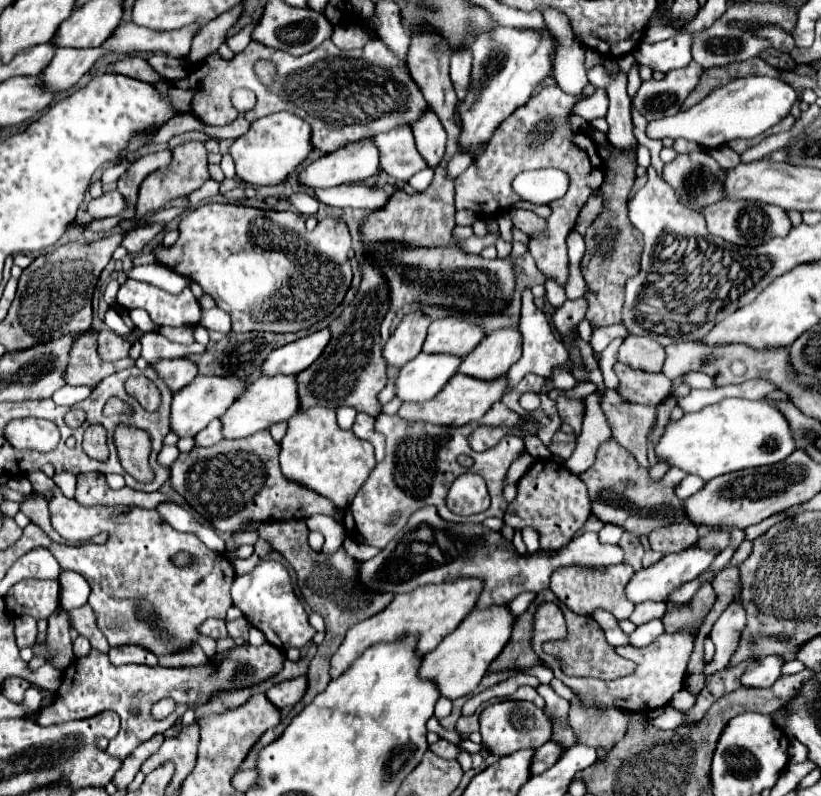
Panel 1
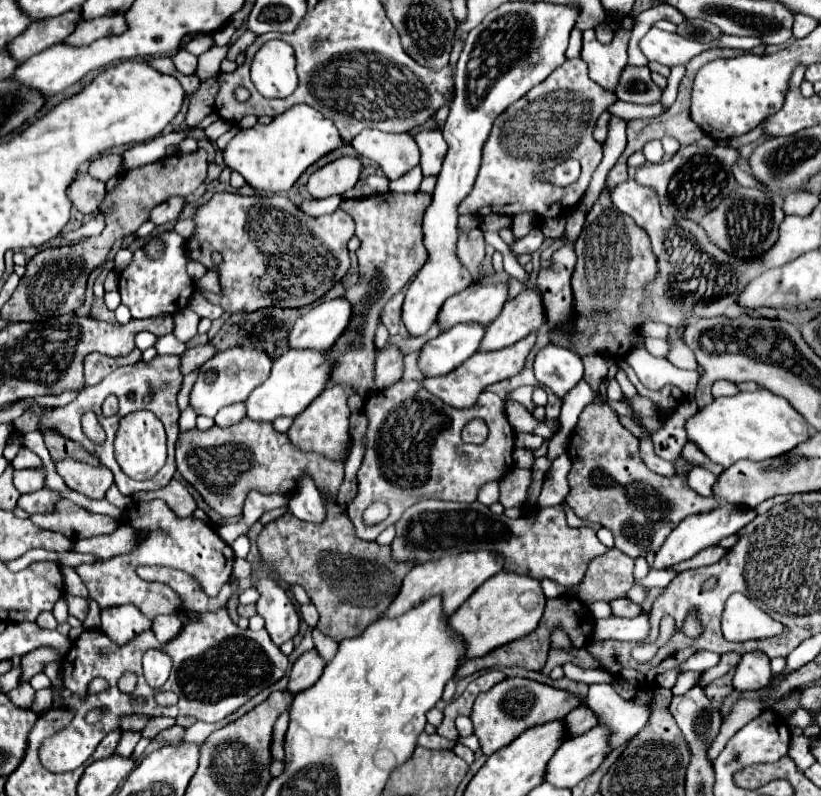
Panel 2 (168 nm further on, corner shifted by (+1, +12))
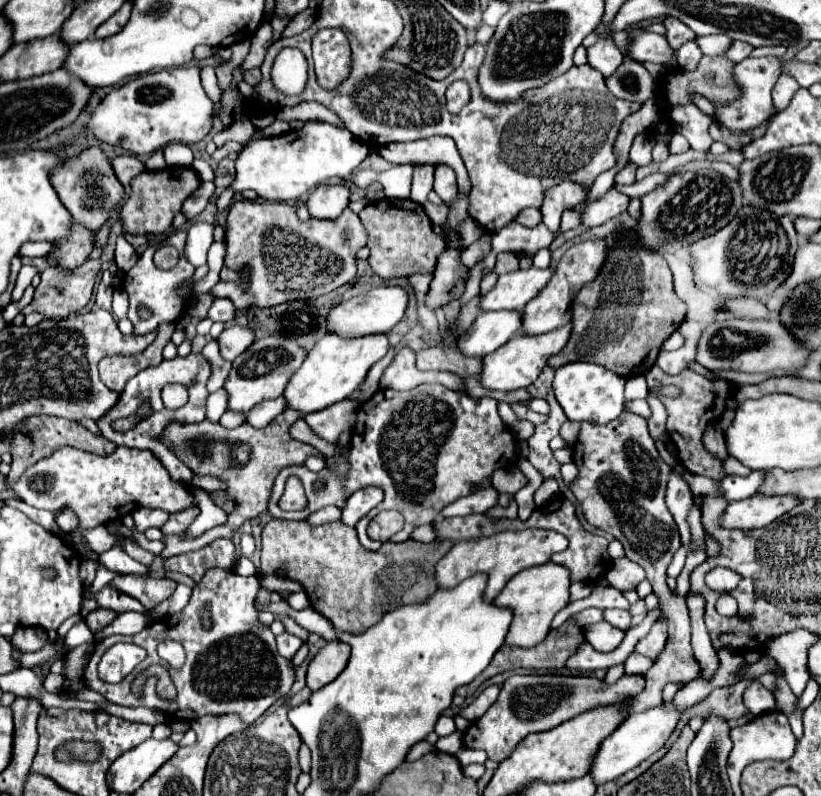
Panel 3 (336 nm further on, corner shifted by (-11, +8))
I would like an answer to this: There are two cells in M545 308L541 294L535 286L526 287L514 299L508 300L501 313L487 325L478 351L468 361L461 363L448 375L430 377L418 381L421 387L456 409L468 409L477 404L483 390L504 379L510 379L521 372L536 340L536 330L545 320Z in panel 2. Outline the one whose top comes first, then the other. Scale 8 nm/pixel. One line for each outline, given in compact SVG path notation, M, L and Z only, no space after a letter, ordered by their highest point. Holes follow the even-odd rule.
M535 286L526 287L508 300L501 313L487 325L478 351L500 351L534 334L545 320L541 294Z
M534 333L527 335L520 342L514 343L512 346L505 348L505 350L476 351L468 361L461 363L452 373L424 378L418 382L421 387L424 387L425 390L444 401L450 407L468 409L468 407L473 407L473 405L477 404L483 390L489 389L490 385L504 381L504 379L510 379L510 377L514 377L522 371L526 357L529 356L531 349L534 347L535 340L536 334Z

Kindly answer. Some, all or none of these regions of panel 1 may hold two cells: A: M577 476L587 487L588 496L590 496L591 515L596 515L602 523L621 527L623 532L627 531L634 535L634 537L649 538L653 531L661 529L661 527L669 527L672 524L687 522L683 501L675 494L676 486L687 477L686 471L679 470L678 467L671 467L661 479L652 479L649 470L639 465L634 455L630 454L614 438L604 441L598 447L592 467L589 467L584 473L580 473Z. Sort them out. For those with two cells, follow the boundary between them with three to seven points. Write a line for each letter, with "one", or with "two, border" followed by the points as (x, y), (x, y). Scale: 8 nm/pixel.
A: one

